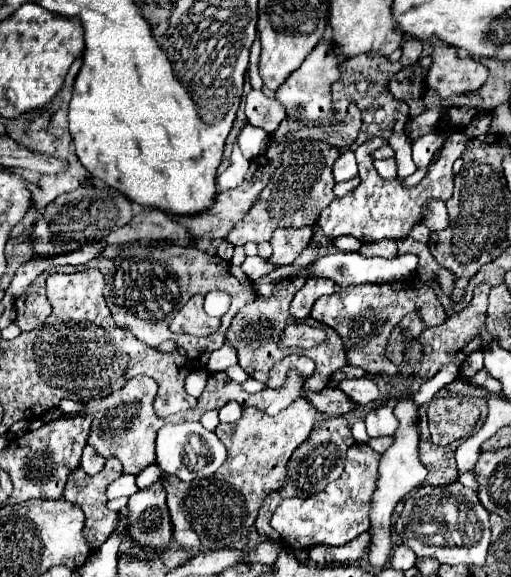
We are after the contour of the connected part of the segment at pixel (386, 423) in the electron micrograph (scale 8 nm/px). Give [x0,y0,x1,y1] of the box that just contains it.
[365,400,397,438]

